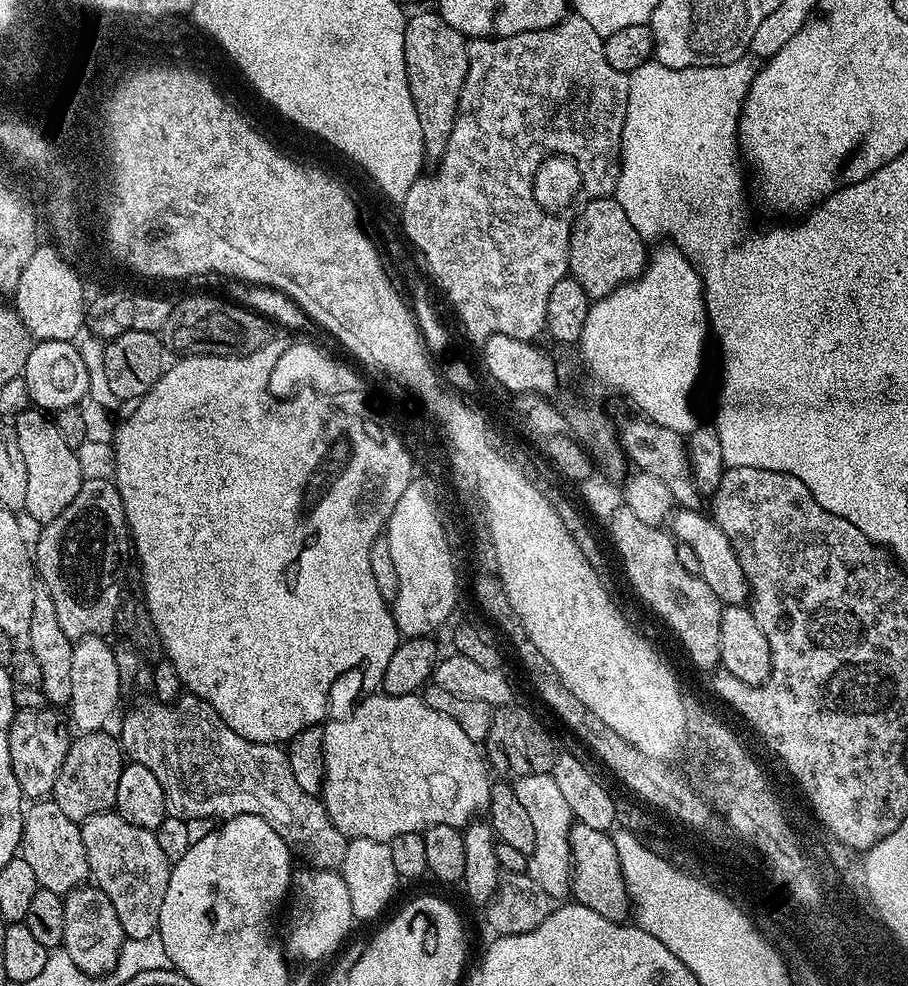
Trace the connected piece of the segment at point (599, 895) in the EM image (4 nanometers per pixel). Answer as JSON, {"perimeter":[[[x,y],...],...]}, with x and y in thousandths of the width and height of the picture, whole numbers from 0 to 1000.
{"perimeter":[[[634,834],[627,843],[626,853],[630,859],[628,905],[633,916],[654,923],[654,927],[663,927],[663,931],[680,935],[691,934],[694,929],[692,900],[687,894],[677,851],[670,844],[650,842],[650,838]]]}

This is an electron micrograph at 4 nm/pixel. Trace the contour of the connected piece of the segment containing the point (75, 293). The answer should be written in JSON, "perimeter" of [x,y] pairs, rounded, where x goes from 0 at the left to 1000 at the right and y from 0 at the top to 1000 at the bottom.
{"perimeter":[[[41,251],[33,266],[29,266],[15,297],[15,311],[36,346],[85,344],[88,333],[90,337],[94,332],[95,299],[91,286],[90,280],[68,264],[61,251]]]}

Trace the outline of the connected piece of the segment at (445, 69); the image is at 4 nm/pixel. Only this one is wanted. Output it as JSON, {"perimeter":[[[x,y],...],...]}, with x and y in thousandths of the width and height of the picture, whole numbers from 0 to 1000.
{"perimeter":[[[483,11],[458,12],[455,16],[453,13],[445,26],[445,54],[452,99],[456,99],[456,112],[460,112],[460,124],[465,124],[467,156],[471,160],[483,160],[491,152],[509,83],[513,83],[515,41],[493,25]]]}

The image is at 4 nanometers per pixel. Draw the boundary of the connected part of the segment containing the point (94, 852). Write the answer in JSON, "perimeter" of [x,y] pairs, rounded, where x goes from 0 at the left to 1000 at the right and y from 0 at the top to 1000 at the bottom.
{"perimeter":[[[127,822],[113,824],[112,826],[104,826],[99,830],[95,830],[88,836],[88,845],[90,846],[90,858],[95,858],[95,874],[97,875],[97,883],[100,891],[104,894],[105,900],[112,903],[112,907],[117,907],[117,911],[121,911],[121,915],[126,915],[126,924],[130,926],[130,935],[134,935],[134,943],[140,952],[148,951],[165,951],[165,947],[170,947],[176,940],[176,928],[178,927],[178,911],[183,911],[183,899],[187,895],[187,886],[189,885],[189,876],[183,870],[183,866],[178,866],[177,860],[174,859],[174,850],[171,843],[166,840],[157,840],[156,838],[148,838],[148,834],[139,834],[139,830],[134,830]]]}

